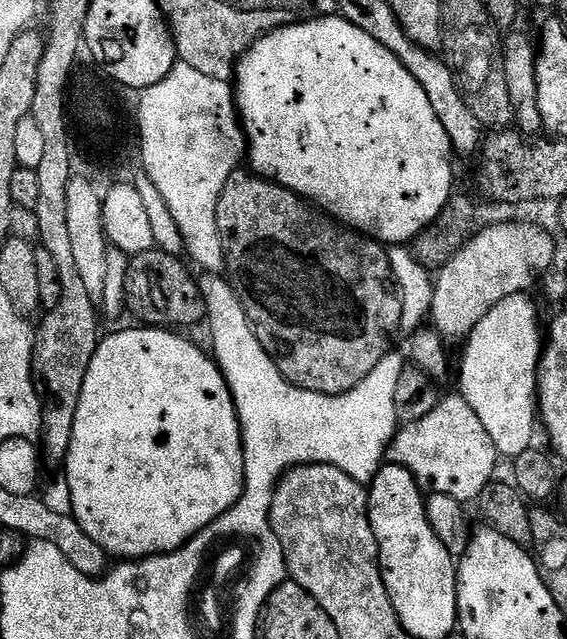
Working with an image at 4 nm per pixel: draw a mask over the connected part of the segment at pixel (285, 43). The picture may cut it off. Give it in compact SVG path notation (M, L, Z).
M332 16L329 18L313 18L309 22L296 22L293 26L281 26L272 30L270 34L253 43L246 54L239 59L237 67L237 105L239 116L243 124L243 133L247 135L249 147L250 169L258 177L266 178L269 182L276 182L279 186L289 188L294 194L307 199L308 202L322 208L332 218L345 226L360 232L373 232L379 240L398 240L403 244L414 243L419 235L445 208L453 193L451 185L455 182L455 170L451 167L453 151L451 141L441 128L441 120L437 120L437 112L433 112L433 104L429 104L429 96L425 96L425 88L409 76L409 68L389 52L389 48L381 48L369 32L361 32L345 17Z

